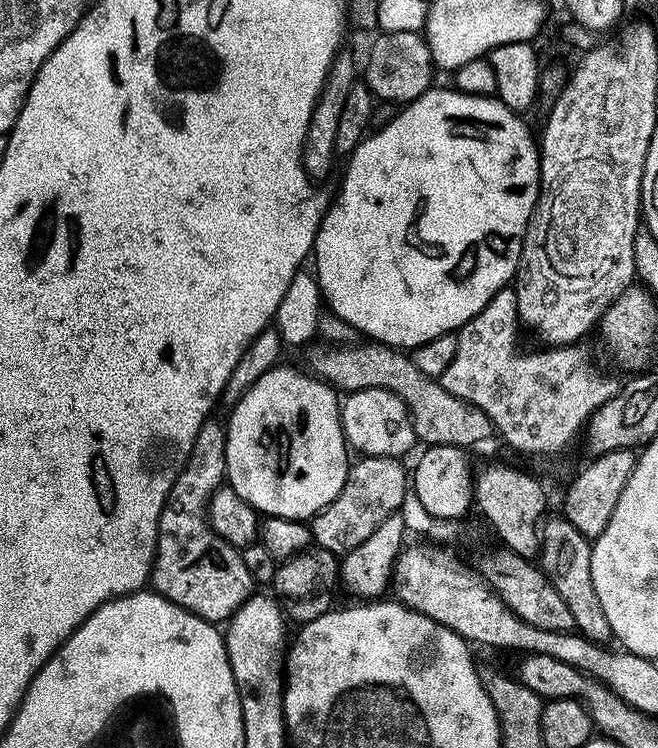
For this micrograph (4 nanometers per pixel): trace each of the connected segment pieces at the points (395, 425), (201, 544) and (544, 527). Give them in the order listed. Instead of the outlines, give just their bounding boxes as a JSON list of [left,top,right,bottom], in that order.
[[340,387,418,458],[150,418,254,626],[538,516,610,642]]

